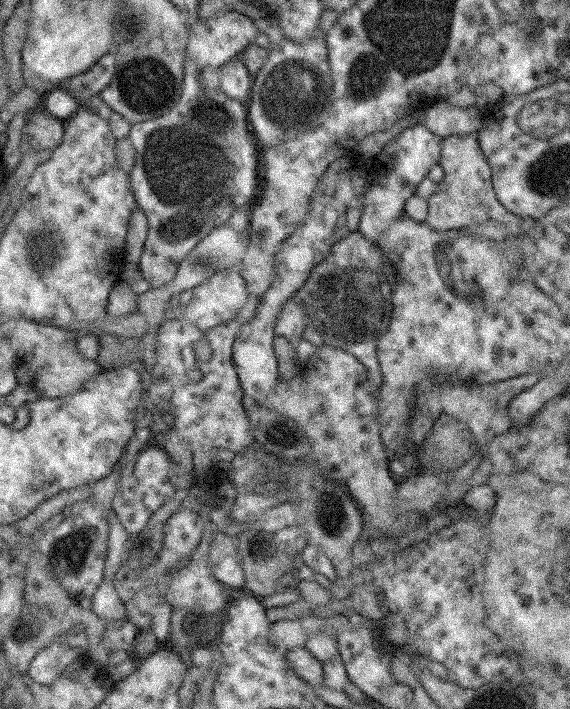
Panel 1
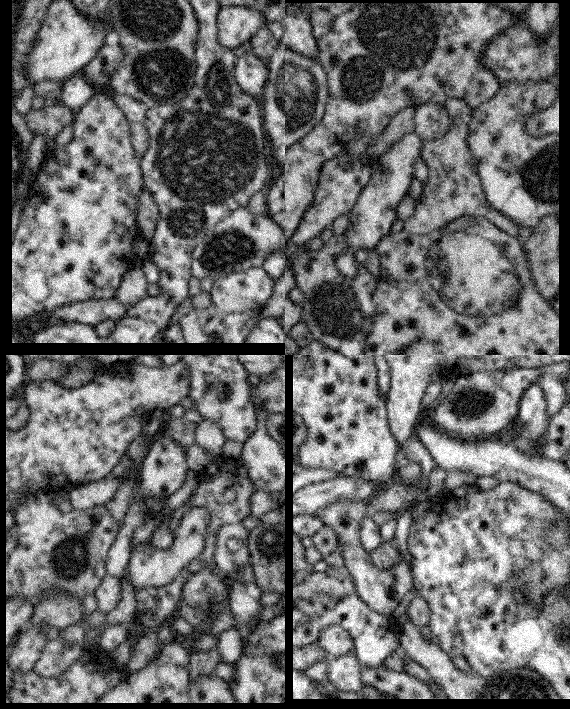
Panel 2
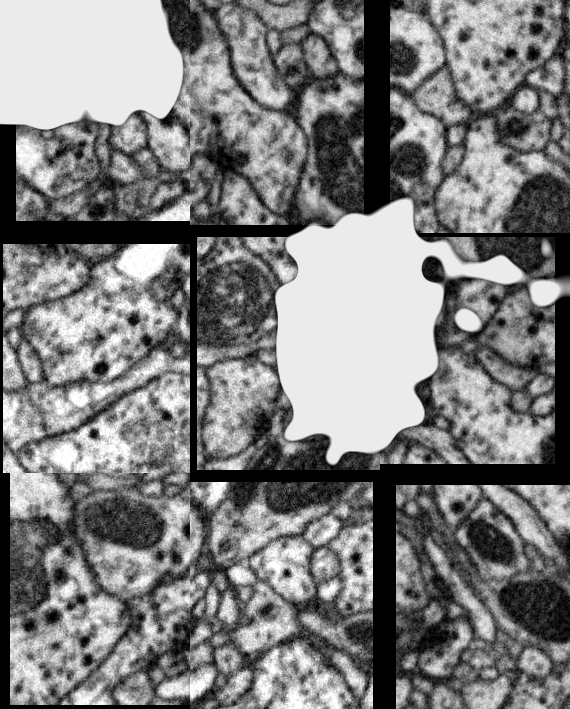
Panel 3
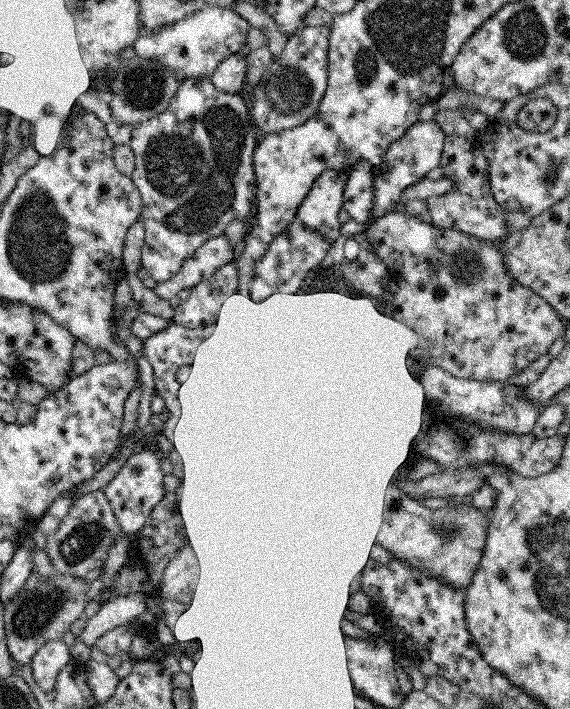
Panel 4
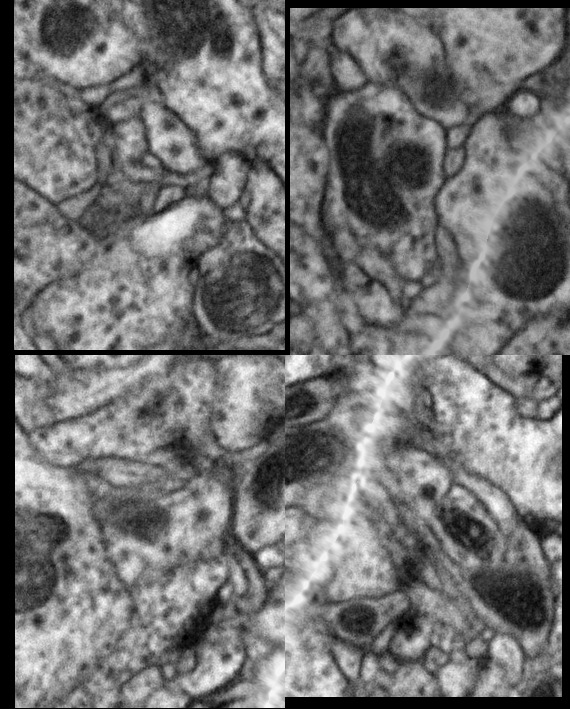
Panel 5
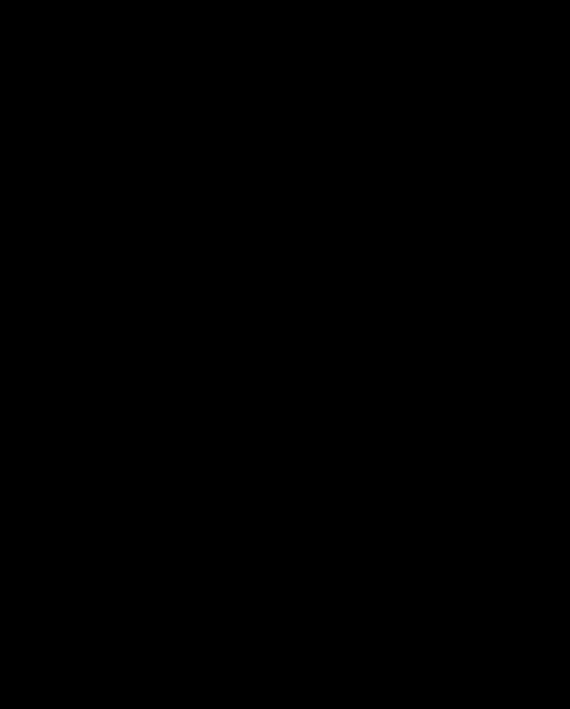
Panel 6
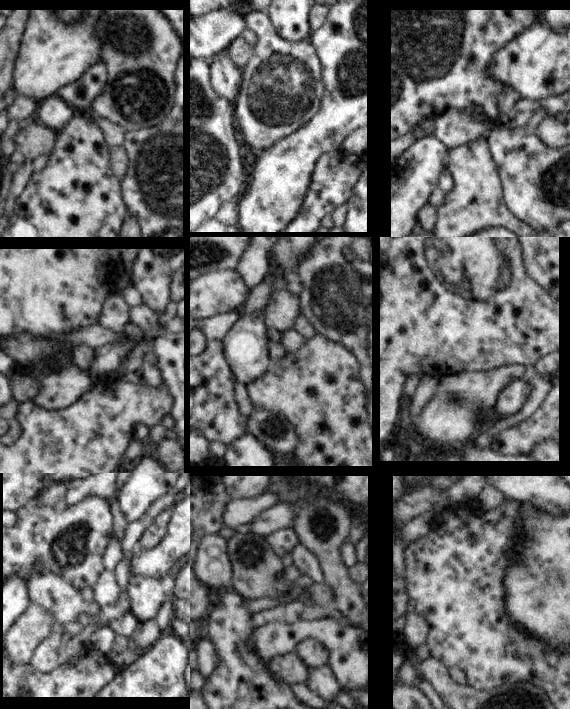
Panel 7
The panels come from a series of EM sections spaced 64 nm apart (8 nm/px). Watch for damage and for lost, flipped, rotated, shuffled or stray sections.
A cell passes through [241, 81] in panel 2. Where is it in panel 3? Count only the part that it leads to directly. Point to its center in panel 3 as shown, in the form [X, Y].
[316, 55]

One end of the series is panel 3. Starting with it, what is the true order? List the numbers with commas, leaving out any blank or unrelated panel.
3, 5, 4, 1, 7, 2

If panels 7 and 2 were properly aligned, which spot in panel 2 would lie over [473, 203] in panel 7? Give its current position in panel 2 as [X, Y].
[450, 195]

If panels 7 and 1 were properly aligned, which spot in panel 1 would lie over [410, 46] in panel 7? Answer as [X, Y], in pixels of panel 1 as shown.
[399, 36]

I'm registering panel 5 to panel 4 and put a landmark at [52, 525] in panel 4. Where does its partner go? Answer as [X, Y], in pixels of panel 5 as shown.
[504, 521]

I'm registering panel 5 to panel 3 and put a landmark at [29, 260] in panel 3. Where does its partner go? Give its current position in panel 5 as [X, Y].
[44, 240]

